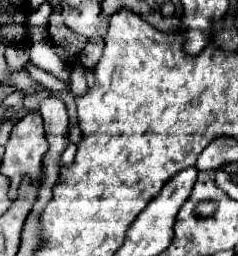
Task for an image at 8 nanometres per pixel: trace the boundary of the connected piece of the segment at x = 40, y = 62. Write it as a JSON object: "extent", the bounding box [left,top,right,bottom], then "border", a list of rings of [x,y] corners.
{"extent":[30,26,70,82],"border":[[[36,26],[30,30],[32,44],[30,44],[30,62],[46,72],[52,72],[64,82],[70,82],[70,68],[52,52],[52,44],[46,38],[48,28]]]}

